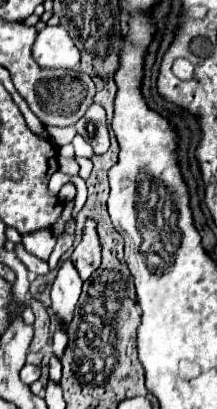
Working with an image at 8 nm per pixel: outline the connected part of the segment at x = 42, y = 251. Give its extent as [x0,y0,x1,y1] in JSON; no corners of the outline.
[23,228,57,260]

